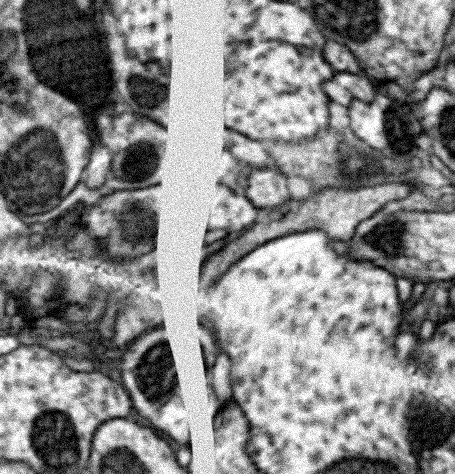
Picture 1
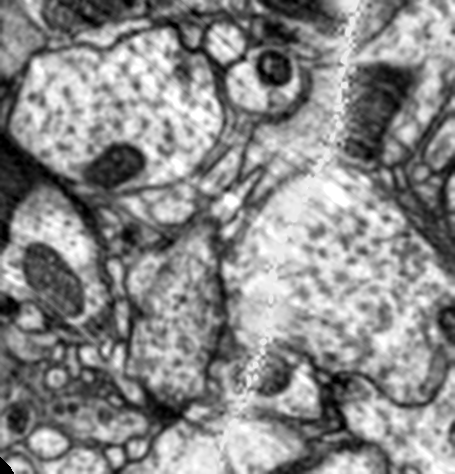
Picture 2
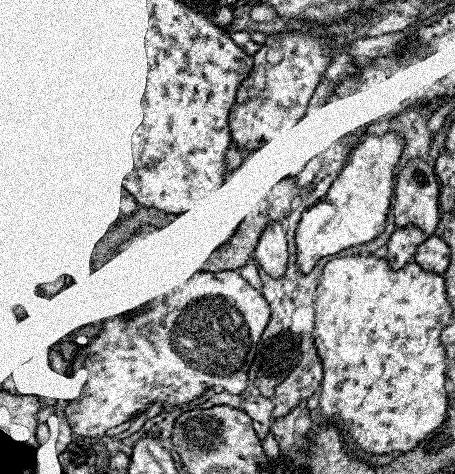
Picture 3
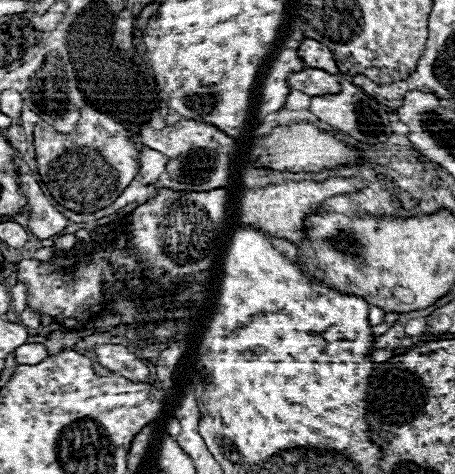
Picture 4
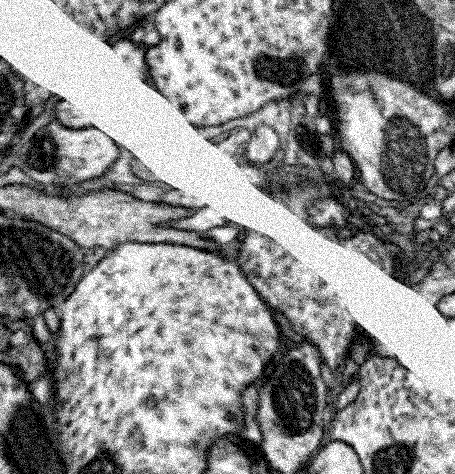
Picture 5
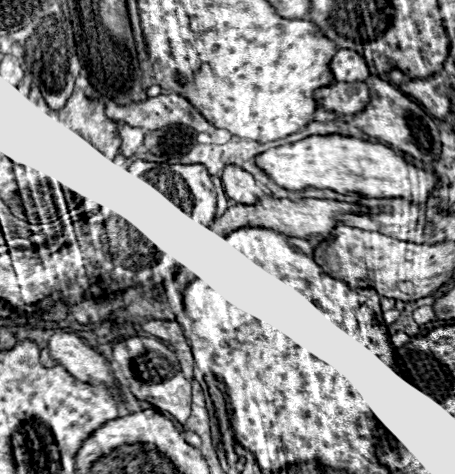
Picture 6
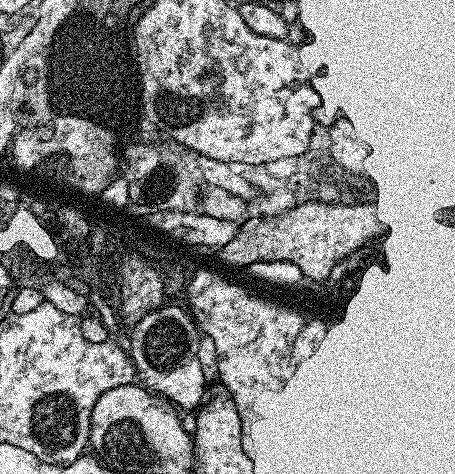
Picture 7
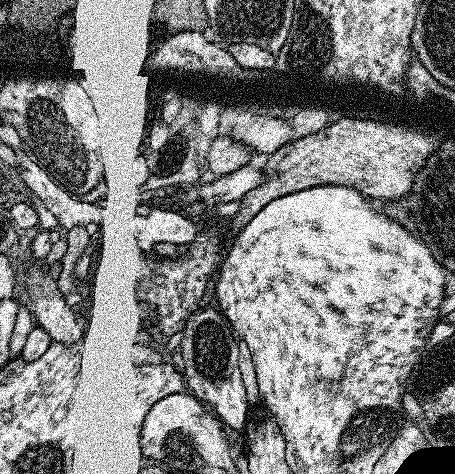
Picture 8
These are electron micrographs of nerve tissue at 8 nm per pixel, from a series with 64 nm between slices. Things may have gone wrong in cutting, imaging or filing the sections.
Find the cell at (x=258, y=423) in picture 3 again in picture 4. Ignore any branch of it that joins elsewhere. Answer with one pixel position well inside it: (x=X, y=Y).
(x=153, y=163)

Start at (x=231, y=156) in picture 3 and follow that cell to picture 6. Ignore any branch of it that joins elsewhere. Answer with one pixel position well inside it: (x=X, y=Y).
(x=304, y=245)

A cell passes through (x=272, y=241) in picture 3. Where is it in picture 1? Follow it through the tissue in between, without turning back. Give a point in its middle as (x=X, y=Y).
(x=267, y=189)

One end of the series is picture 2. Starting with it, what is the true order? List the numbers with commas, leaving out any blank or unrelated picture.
2, 5, 8, 7, 1, 4, 6, 3

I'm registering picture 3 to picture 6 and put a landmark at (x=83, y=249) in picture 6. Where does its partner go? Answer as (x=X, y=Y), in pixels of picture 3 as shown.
(x=172, y=364)

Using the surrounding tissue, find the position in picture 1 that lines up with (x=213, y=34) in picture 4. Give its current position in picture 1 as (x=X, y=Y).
(x=159, y=24)

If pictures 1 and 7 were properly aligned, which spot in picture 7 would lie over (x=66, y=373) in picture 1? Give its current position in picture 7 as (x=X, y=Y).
(x=77, y=342)

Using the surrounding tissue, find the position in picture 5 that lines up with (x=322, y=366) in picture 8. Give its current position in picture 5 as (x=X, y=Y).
(x=144, y=391)

